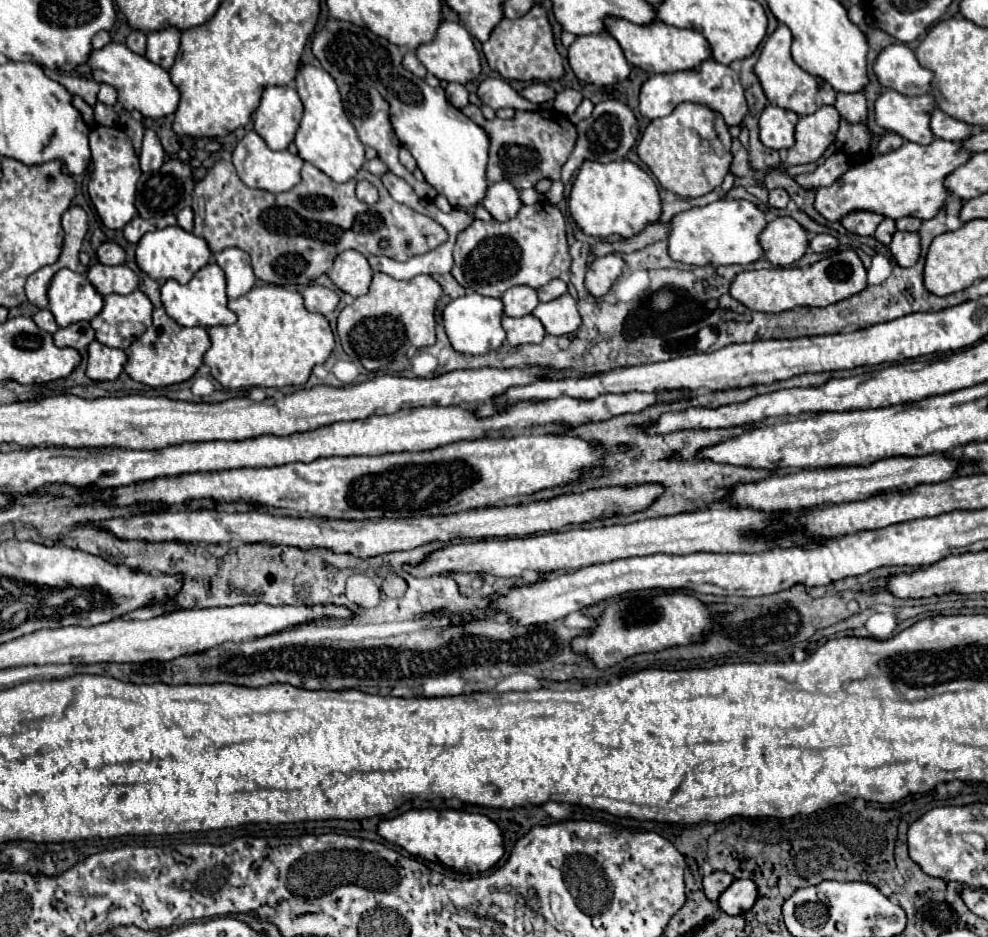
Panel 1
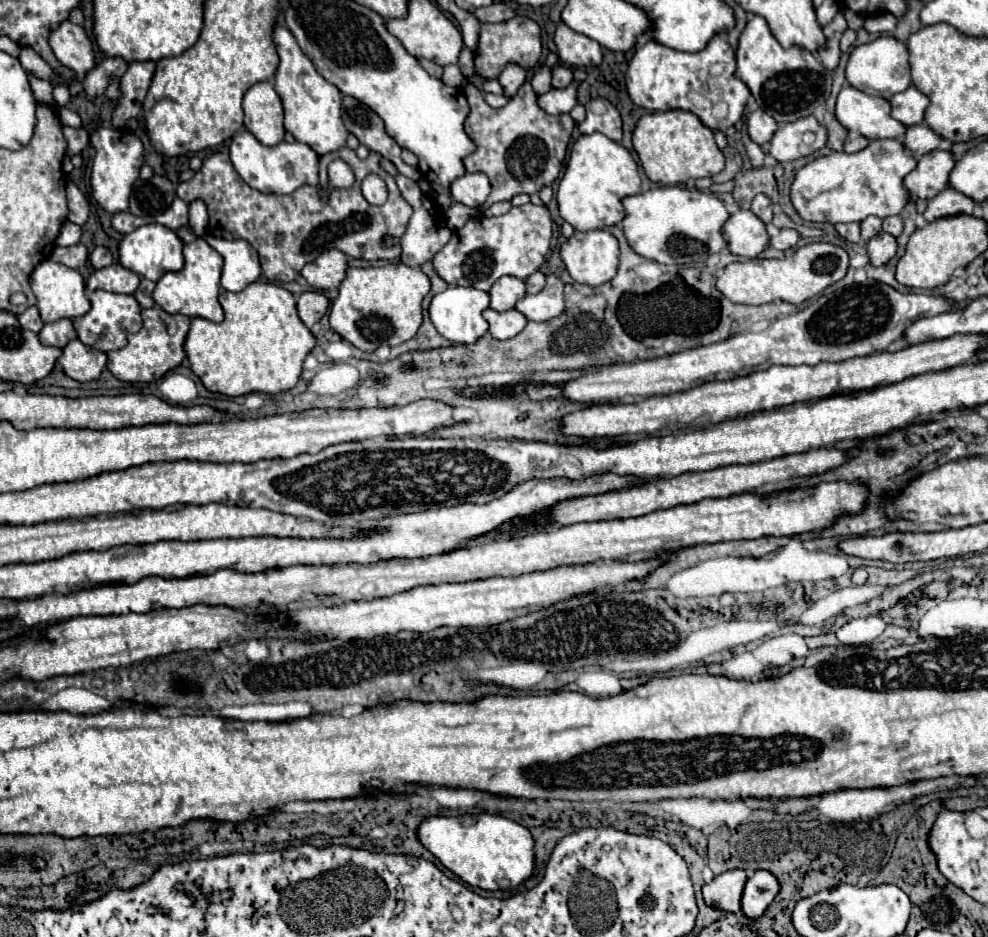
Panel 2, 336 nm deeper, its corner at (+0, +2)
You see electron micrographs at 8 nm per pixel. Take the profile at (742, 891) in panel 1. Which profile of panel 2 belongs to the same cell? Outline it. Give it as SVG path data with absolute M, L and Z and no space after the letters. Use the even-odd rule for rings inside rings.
M755 871L749 881L745 883L743 891L743 913L749 919L757 919L765 913L765 909L771 905L771 901L779 893L779 881L769 871Z

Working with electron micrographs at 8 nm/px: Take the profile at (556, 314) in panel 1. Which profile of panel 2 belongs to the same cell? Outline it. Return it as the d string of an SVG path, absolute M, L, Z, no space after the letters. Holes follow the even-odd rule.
M549 275L545 287L535 295L525 295L517 301L515 309L531 321L547 321L563 313L563 283L557 275Z

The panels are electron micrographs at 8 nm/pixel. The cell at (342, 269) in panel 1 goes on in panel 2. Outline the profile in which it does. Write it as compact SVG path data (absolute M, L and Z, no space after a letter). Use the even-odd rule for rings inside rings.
M331 249L323 251L313 263L307 263L301 269L301 275L315 291L337 289L345 277L347 267L347 257L337 249Z

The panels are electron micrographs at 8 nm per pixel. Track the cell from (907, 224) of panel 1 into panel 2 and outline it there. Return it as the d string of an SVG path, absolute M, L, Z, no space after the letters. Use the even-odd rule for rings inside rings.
M893 215L893 217L885 217L883 219L883 231L893 235L893 237L899 237L899 233L903 231L903 219L899 215Z

